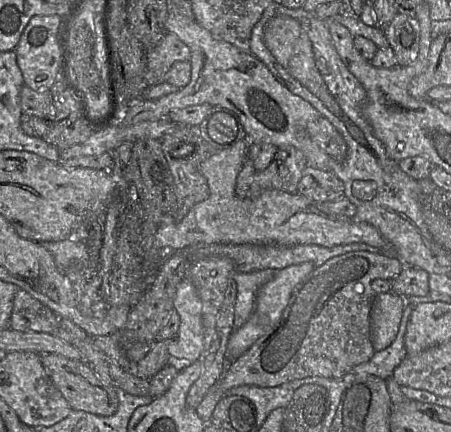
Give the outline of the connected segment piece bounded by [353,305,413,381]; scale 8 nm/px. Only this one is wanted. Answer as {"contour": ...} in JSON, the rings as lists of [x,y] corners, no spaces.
{"contour":[[[406,306],[394,342],[384,350],[375,351],[368,362],[355,367],[353,369],[355,375],[374,375],[386,381],[393,376],[394,370],[407,357],[404,339],[412,306]]]}

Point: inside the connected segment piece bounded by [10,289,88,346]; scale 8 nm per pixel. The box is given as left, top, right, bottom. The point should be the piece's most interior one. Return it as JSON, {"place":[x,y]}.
{"place":[28,314]}

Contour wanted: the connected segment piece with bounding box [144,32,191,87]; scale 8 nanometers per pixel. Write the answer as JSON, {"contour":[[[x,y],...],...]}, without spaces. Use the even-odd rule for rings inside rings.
{"contour":[[[166,32],[162,40],[146,54],[147,65],[144,79],[147,87],[155,86],[165,81],[165,75],[176,62],[189,61],[189,47],[176,35]]]}

